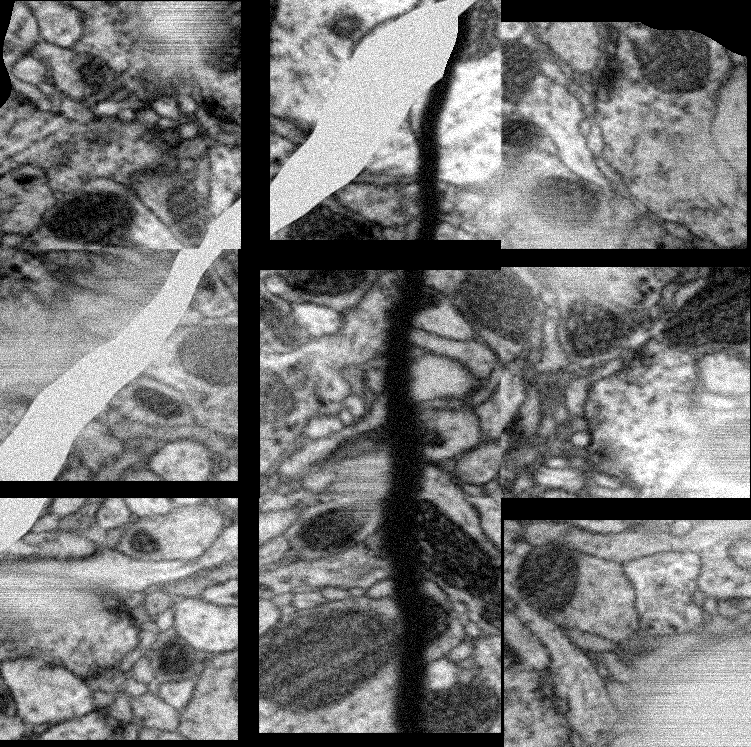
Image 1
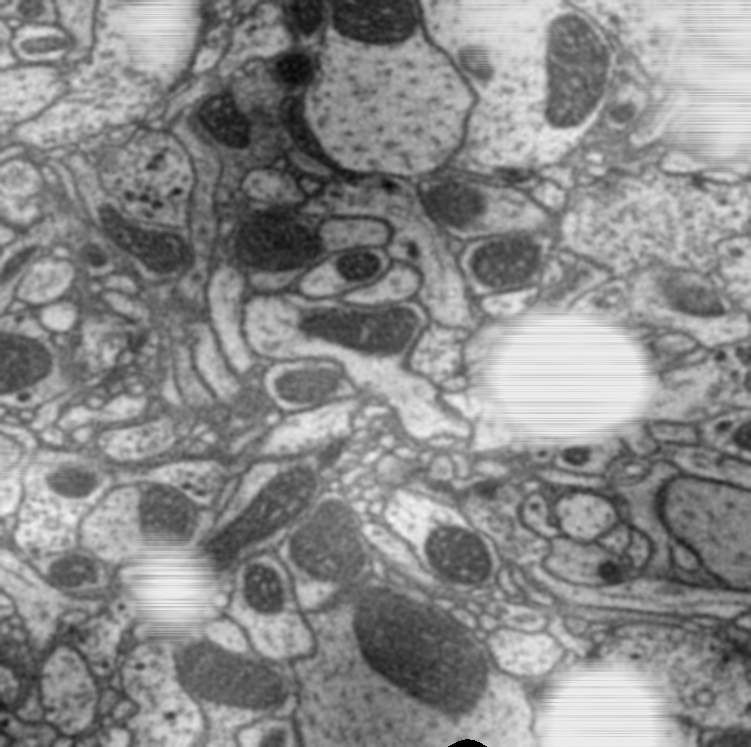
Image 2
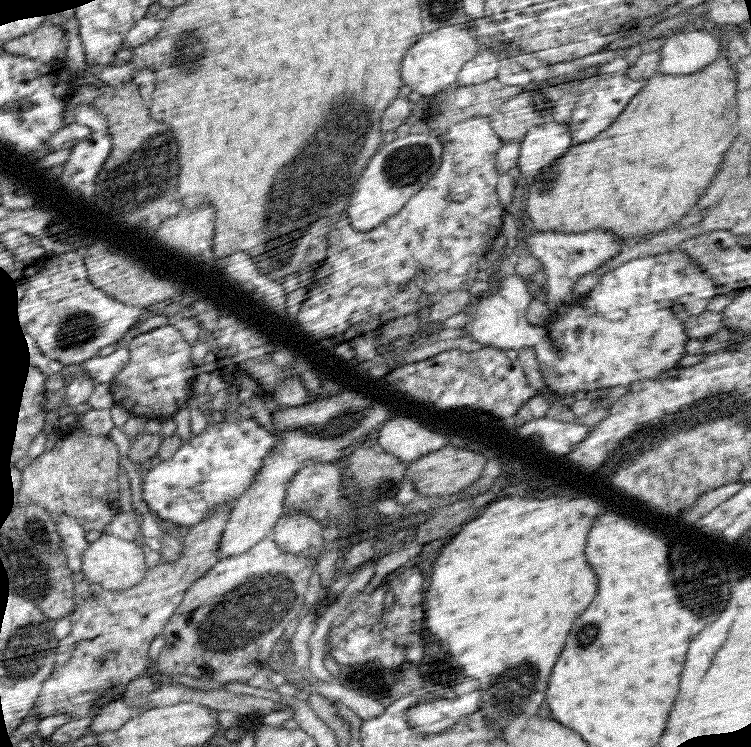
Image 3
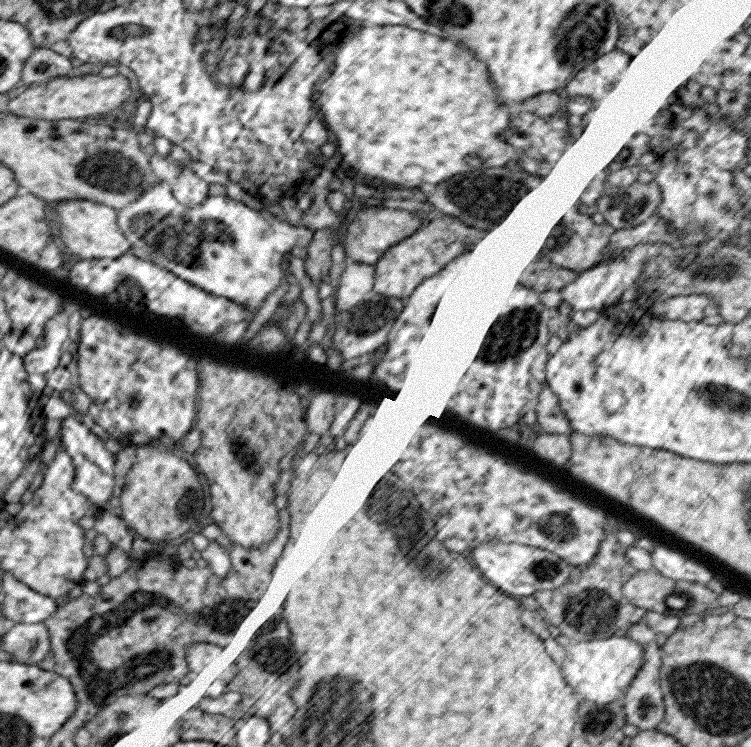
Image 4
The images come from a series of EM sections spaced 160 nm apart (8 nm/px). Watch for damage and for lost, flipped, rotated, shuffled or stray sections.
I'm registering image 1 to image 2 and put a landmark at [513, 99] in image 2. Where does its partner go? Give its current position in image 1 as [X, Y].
[300, 38]

